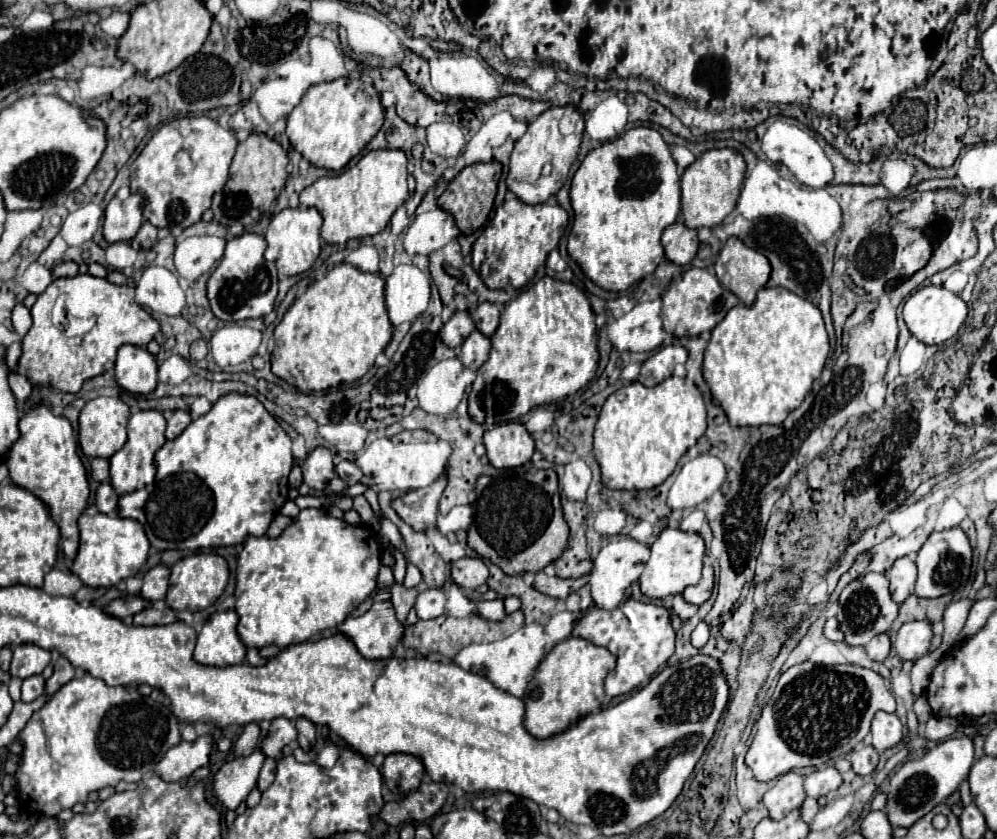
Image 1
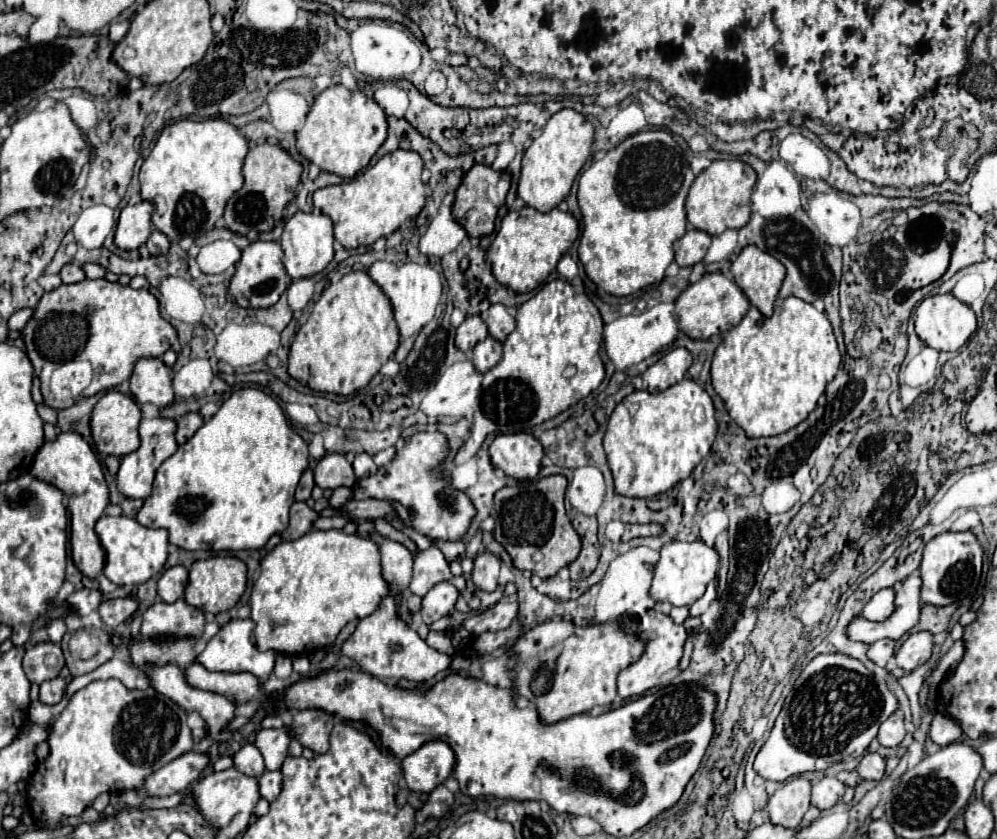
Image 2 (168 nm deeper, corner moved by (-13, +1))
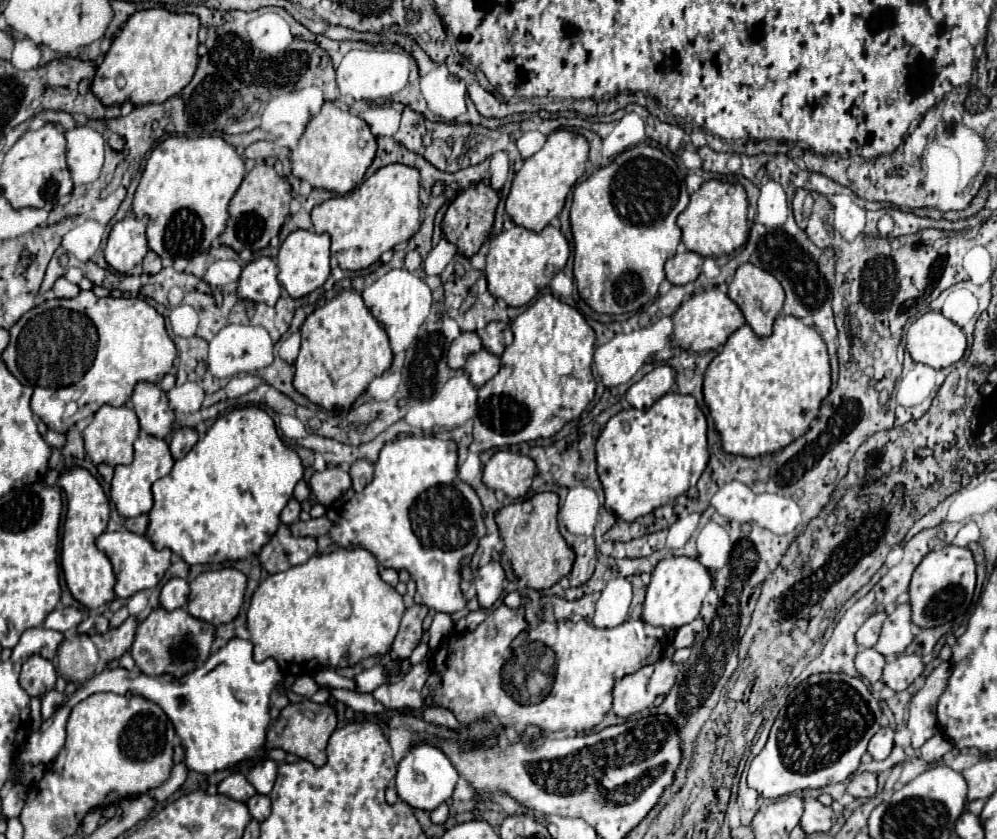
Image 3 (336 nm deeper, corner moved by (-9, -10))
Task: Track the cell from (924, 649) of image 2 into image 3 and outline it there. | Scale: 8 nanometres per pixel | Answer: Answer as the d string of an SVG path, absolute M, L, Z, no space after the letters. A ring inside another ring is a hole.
M900 654L896 660L888 662L882 680L892 690L906 690L924 672L924 662L918 654Z

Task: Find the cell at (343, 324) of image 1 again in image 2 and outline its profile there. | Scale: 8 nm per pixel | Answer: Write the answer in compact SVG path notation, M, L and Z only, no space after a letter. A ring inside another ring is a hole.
M364 271L344 275L314 303L306 323L290 347L288 373L320 393L352 395L366 387L380 367L394 355L400 333L388 297Z

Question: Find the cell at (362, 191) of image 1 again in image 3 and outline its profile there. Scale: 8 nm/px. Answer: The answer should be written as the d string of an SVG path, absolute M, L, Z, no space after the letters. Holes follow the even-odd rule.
M388 164L388 166L380 168L378 172L374 172L368 180L364 180L362 186L358 186L356 190L318 204L312 210L312 224L318 234L322 234L322 232L330 234L330 238L332 238L330 250L342 270L362 270L362 268L368 268L370 264L374 264L382 252L392 250L398 242L406 242L408 238L412 238L418 232L418 228L420 228L418 192L420 192L420 176L418 176L416 168L410 168L406 164Z

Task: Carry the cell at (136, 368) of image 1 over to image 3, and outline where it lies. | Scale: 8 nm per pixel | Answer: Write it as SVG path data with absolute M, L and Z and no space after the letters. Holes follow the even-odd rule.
M138 382L130 398L140 428L156 438L164 438L172 430L174 412L168 406L166 392L152 382Z

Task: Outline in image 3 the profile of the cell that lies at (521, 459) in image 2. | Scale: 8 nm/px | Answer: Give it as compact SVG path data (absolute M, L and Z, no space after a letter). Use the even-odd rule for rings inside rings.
M498 450L484 466L482 480L492 490L502 490L510 498L522 498L528 494L534 476L536 462L530 456Z

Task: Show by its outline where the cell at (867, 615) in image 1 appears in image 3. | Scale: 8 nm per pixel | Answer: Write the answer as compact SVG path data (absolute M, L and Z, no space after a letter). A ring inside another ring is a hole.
M876 612L872 614L864 624L862 628L858 630L856 634L856 642L862 644L862 646L874 646L876 640L878 640L878 634L880 634L880 628L882 628L882 622L886 620L886 612Z

